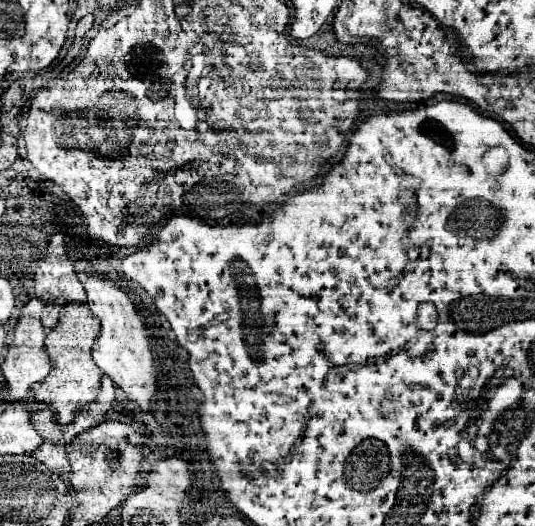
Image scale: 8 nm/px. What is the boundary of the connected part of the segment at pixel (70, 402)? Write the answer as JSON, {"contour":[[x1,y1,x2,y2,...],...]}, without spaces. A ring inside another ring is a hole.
{"contour":[[71,303,64,306,56,328,46,334,44,350,50,356,52,370,50,374,32,386,36,400,48,404,54,414,60,414,60,422,72,422,78,408,92,402,92,392,98,392,102,372,92,360,92,344,98,338,98,318,92,314,86,304]]}

